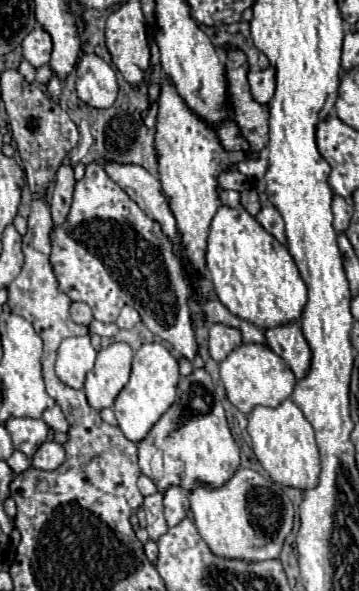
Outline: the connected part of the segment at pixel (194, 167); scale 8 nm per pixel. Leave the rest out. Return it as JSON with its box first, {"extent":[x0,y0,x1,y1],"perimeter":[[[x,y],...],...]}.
{"extent":[156,80,246,270],"perimeter":[[[166,80],[160,88],[158,100],[158,122],[156,122],[156,152],[162,176],[162,188],[170,196],[170,208],[176,216],[182,240],[184,240],[184,260],[192,264],[192,268],[206,270],[204,252],[210,222],[220,206],[218,200],[218,184],[216,176],[228,168],[228,164],[236,164],[246,156],[242,152],[226,152],[212,128],[208,128],[196,114],[192,114],[182,98],[176,94],[172,84]]]}

